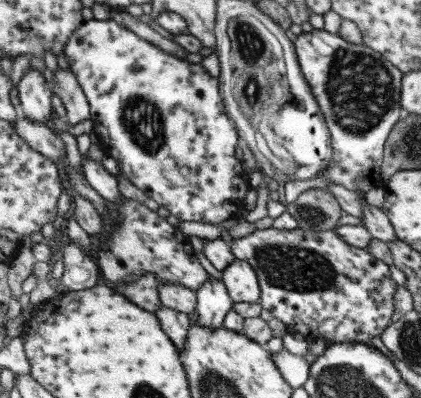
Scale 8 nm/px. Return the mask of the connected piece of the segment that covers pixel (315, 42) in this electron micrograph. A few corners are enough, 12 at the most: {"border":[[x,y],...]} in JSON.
{"border":[[323,30],[291,37],[329,129],[331,163],[285,182],[383,186],[402,72]]}

